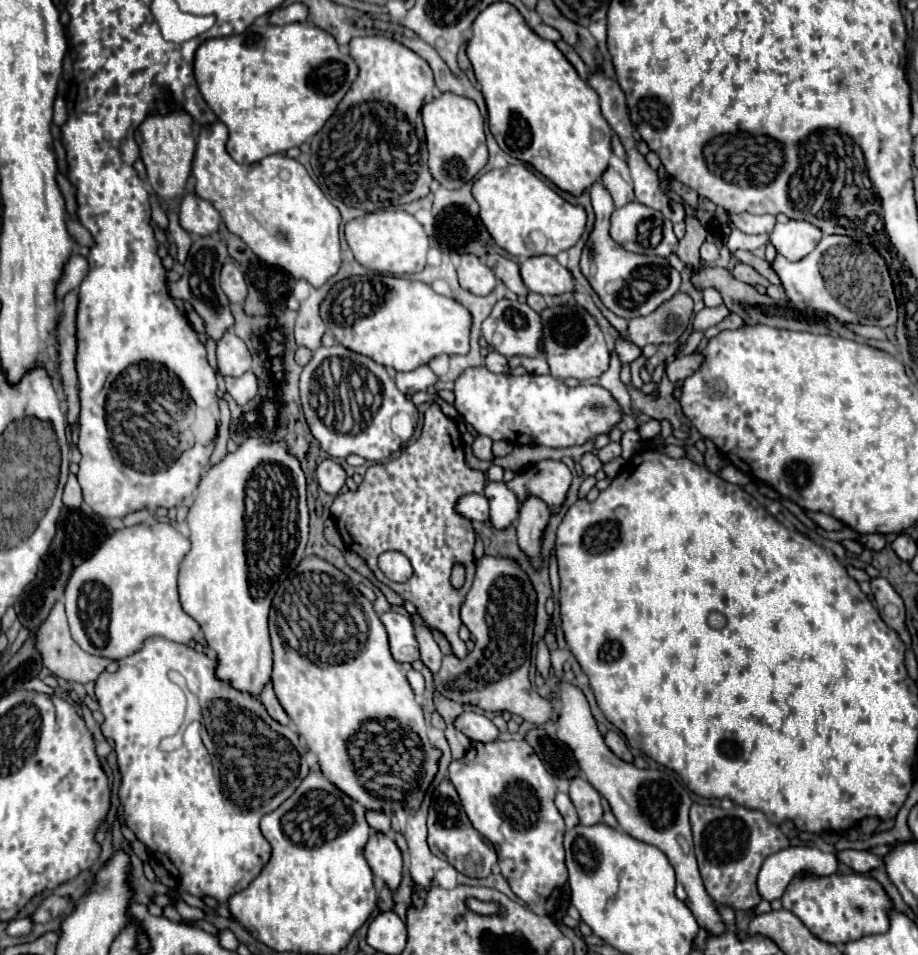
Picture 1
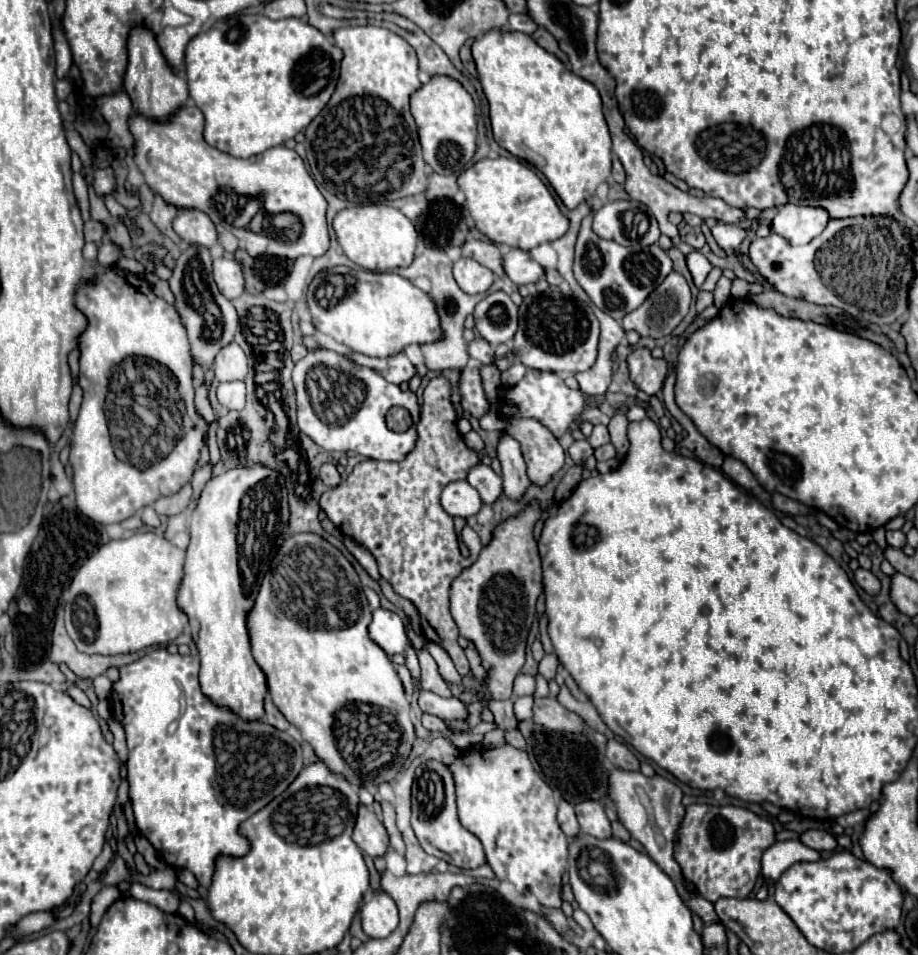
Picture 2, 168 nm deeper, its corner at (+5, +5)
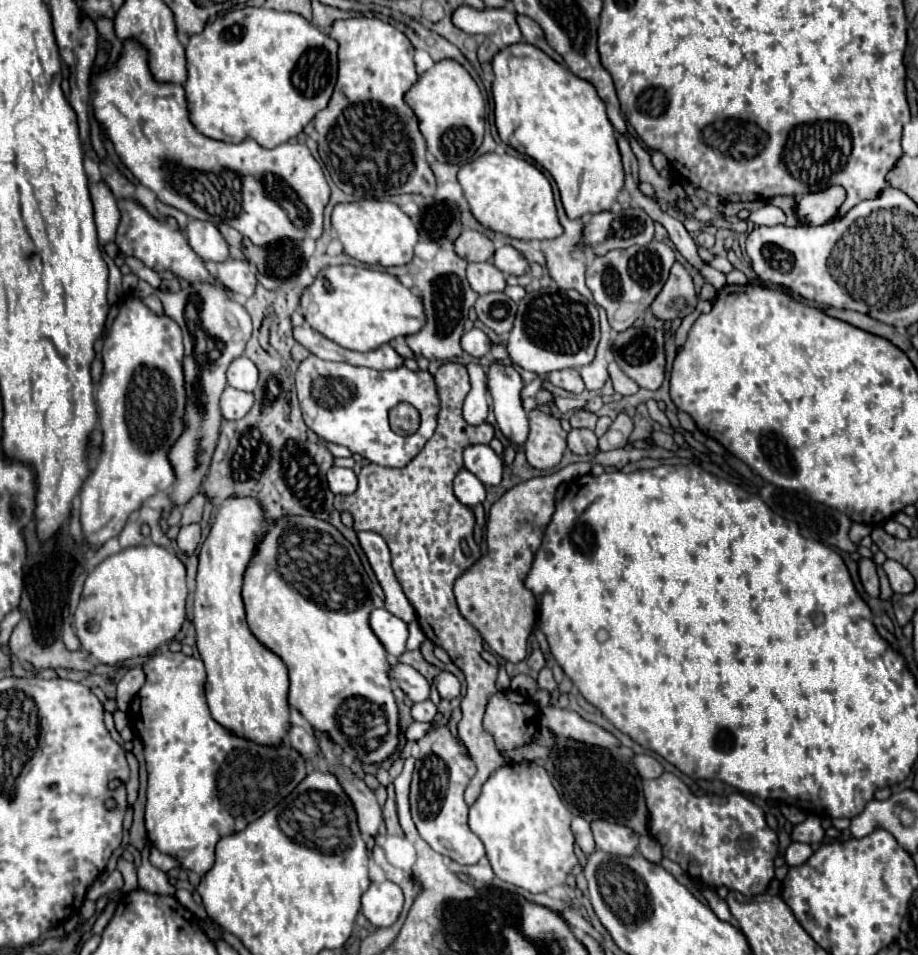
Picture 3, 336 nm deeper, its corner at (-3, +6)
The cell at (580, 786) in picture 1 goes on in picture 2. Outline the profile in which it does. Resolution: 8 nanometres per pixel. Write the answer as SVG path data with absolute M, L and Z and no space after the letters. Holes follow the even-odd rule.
M583 801L575 807L577 821L581 825L581 831L587 835L593 835L597 839L609 839L611 833L611 821L607 819L603 807L597 801Z

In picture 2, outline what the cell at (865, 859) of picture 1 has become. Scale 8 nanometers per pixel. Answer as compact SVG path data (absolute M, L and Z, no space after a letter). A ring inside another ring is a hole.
M817 829L803 831L799 835L799 841L815 851L835 851L837 849L837 841L827 831L817 831Z

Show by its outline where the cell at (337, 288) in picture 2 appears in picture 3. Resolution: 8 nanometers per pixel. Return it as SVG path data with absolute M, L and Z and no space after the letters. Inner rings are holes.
M341 264L323 268L315 282L305 288L301 308L309 326L323 336L339 342L343 348L369 352L395 340L397 336L417 334L425 326L423 300L411 288L403 286L393 274L361 266Z

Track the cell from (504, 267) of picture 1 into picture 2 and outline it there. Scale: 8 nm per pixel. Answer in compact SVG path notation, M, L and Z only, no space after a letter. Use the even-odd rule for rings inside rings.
M467 239L461 245L461 255L475 259L477 263L485 265L487 269L491 269L495 275L505 277L503 273L503 265L501 265L501 251L497 245L487 243L487 241L477 241L477 239Z

